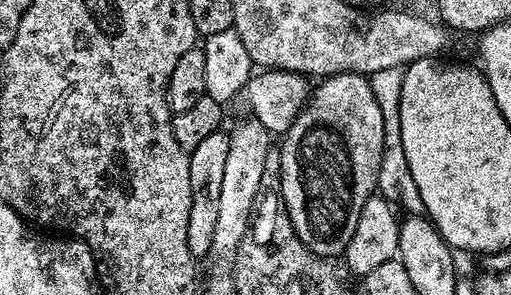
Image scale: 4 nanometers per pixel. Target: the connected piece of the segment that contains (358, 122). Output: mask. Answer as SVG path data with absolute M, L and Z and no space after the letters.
M330 74L321 82L324 83L317 90L315 87L311 91L304 109L282 135L281 142L284 143L279 143L278 146L278 189L280 199L290 216L290 224L294 224L294 232L298 232L298 240L302 240L308 250L321 258L335 259L343 255L346 244L350 244L350 236L354 236L354 227L358 224L358 212L362 212L362 204L366 204L366 200L377 193L376 177L382 160L384 125L382 108L378 108L372 83L365 75Z

